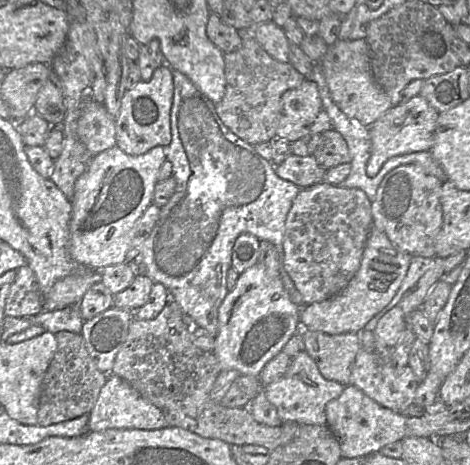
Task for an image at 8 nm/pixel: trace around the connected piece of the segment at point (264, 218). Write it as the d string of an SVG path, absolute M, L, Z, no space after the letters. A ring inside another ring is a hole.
M172 70L172 76L173 101L170 111L171 142L168 146L164 146L163 148L166 159L172 164L172 177L176 180L176 187L167 203L161 206L155 226L142 245L140 252L132 262L127 263L133 266L136 273L141 272L141 274L137 275L145 275L152 281L162 284L195 328L202 328L211 334L216 334L218 328L218 309L228 293L226 277L227 272L231 268L231 255L235 240L240 234L249 233L258 238L259 241L266 240L272 243L280 250L284 237L284 223L287 213L294 198L301 189L294 183L280 178L275 172L275 165L272 165L257 153L253 145L245 143L233 134L218 117L215 110L215 104L206 97L187 76L177 70Z

